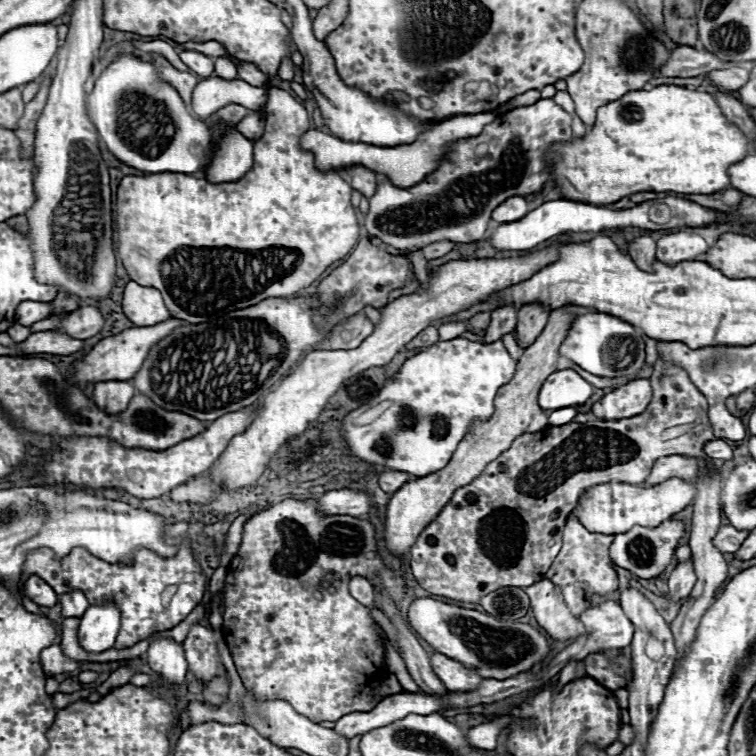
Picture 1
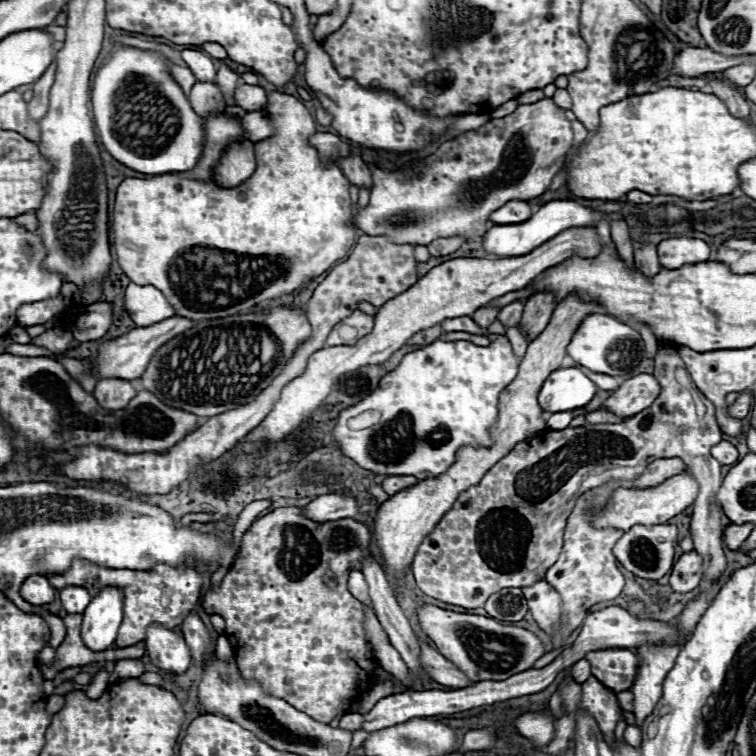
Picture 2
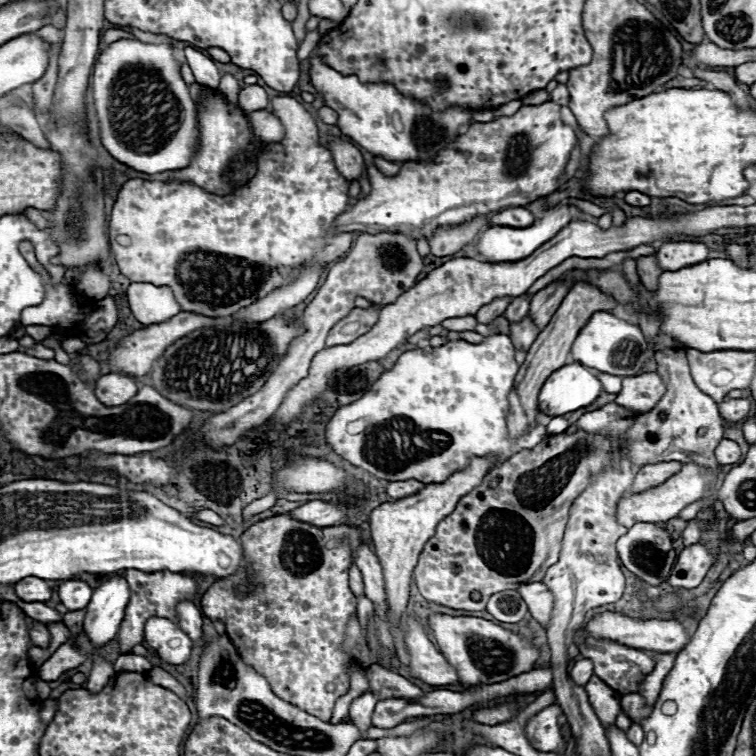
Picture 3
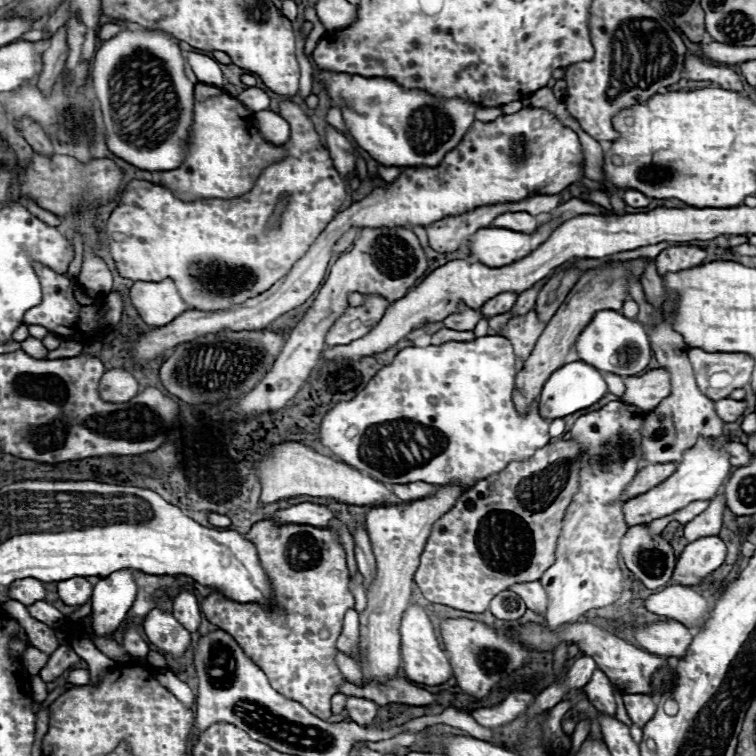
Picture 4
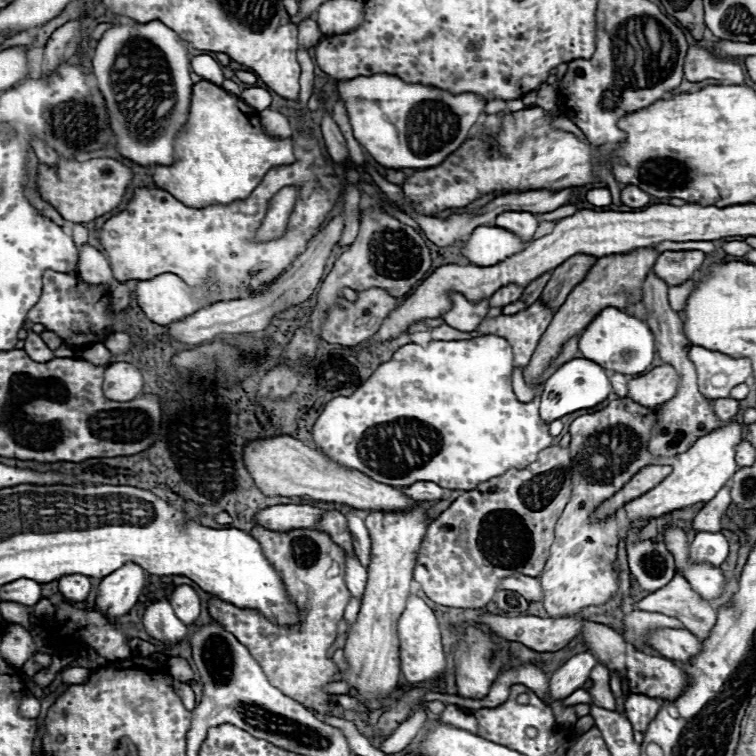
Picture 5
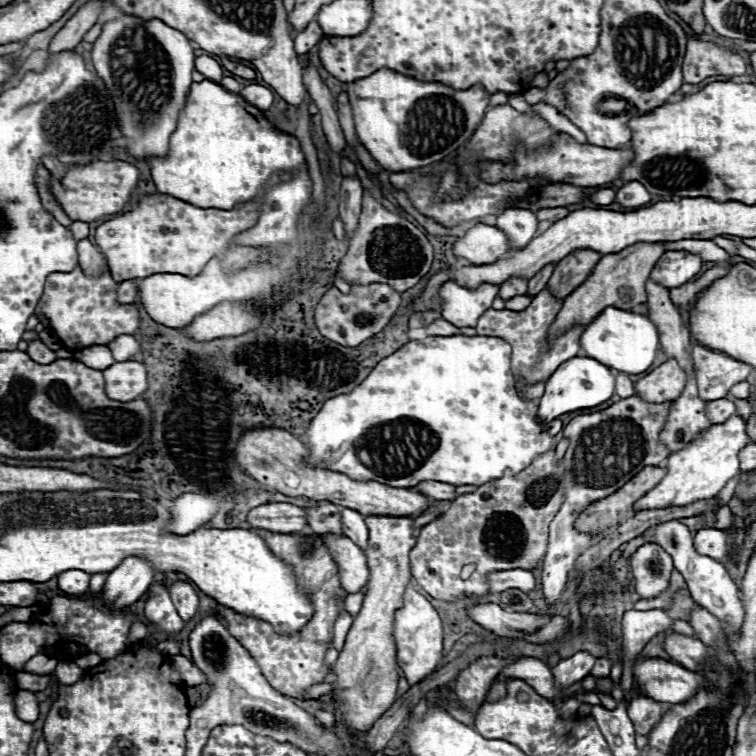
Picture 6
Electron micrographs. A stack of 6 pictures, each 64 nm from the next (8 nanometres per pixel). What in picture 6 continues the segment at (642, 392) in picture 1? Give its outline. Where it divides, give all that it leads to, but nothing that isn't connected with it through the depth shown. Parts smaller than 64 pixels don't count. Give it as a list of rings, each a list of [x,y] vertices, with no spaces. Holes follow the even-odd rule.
[[[666,360],[662,366],[658,366],[656,370],[652,370],[648,376],[640,378],[634,384],[634,390],[638,396],[642,396],[642,392],[646,396],[642,396],[648,402],[666,402],[666,400],[676,400],[684,386],[688,382],[688,372],[682,370],[678,366],[678,362]]]

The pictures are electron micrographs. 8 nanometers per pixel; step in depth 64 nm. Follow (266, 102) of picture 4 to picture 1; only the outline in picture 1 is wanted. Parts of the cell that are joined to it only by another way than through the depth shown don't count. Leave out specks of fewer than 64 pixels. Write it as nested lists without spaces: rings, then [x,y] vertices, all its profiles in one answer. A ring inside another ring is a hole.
[[[212,76],[200,80],[192,94],[192,110],[198,118],[206,118],[206,114],[214,114],[214,110],[228,106],[230,102],[250,106],[250,110],[262,110],[262,106],[266,104],[266,88],[250,86],[244,80],[226,82]]]

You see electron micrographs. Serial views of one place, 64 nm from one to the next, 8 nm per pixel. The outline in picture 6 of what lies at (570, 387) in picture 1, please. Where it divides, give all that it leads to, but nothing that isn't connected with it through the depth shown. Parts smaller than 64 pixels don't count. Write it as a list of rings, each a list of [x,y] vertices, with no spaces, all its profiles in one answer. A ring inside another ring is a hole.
[[[586,356],[570,358],[566,362],[562,362],[562,366],[558,366],[558,370],[548,378],[546,392],[540,398],[538,418],[550,422],[550,420],[558,418],[560,414],[566,414],[572,410],[594,408],[594,406],[610,400],[614,390],[616,390],[616,374],[612,372],[612,368],[600,364],[594,358],[586,358]]]

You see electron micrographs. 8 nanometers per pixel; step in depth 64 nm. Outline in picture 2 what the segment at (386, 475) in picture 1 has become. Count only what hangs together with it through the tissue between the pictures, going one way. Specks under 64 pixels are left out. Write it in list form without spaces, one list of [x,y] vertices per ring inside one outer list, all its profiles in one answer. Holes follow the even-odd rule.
[[[388,476],[388,478],[384,478],[382,488],[386,490],[386,494],[394,496],[394,494],[398,494],[398,492],[414,486],[414,484],[418,484],[418,480],[414,476]]]

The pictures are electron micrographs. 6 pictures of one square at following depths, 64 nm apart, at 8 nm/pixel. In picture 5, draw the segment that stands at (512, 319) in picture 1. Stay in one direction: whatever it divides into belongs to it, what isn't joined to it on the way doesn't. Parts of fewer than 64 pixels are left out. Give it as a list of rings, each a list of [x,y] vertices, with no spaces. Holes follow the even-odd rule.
[[[550,272],[542,274],[542,278],[536,278],[534,282],[530,282],[530,286],[526,286],[526,288],[524,288],[522,300],[526,302],[526,306],[534,304],[534,302],[540,298],[540,294],[542,294],[542,290],[544,290],[544,286],[546,286],[546,282],[548,282],[548,280],[550,280]]]

